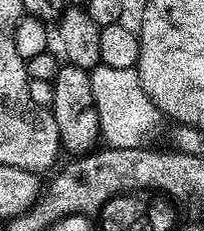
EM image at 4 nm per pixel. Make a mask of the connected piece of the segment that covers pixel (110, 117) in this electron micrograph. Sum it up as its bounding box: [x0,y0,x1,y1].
[89,64,160,149]

